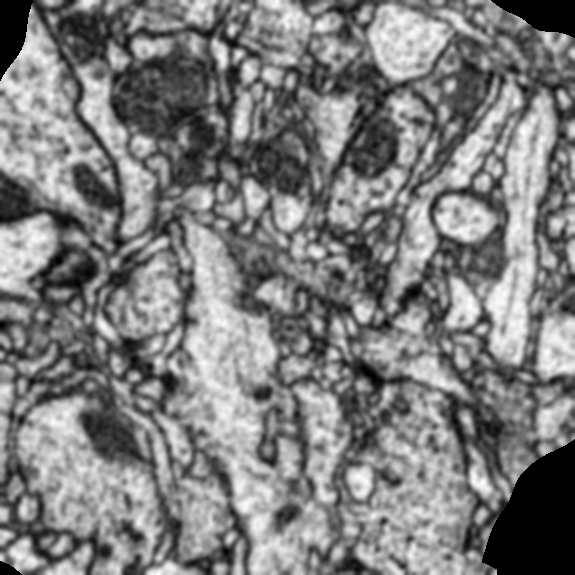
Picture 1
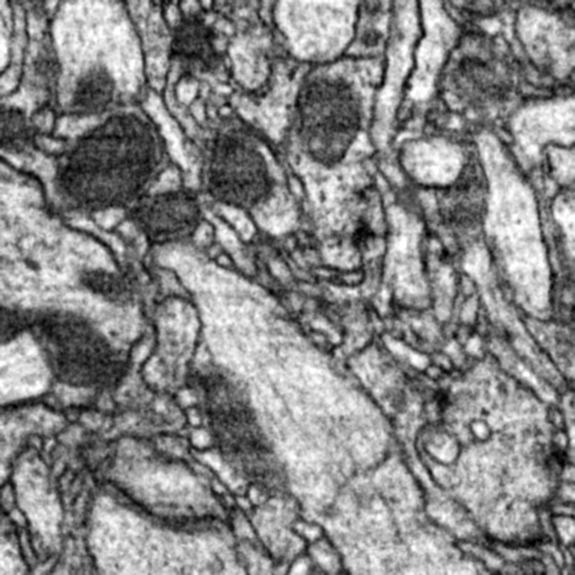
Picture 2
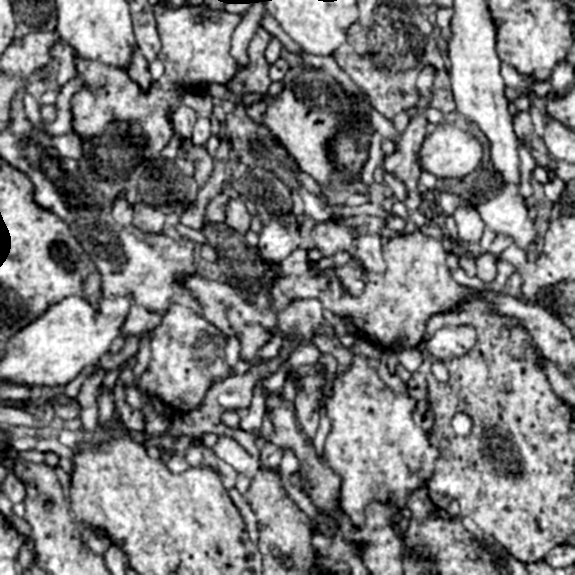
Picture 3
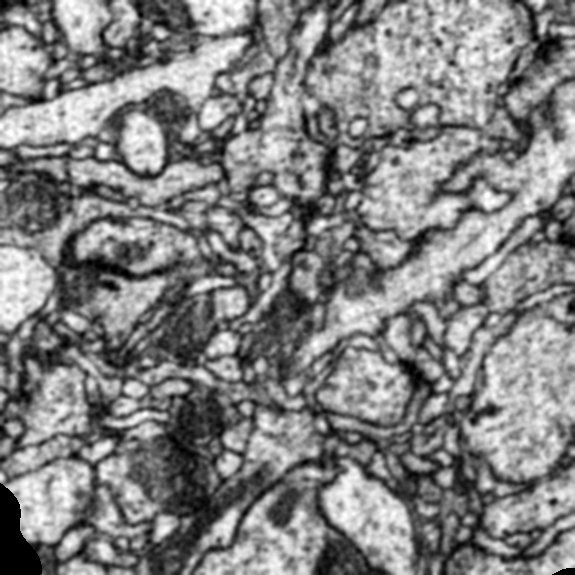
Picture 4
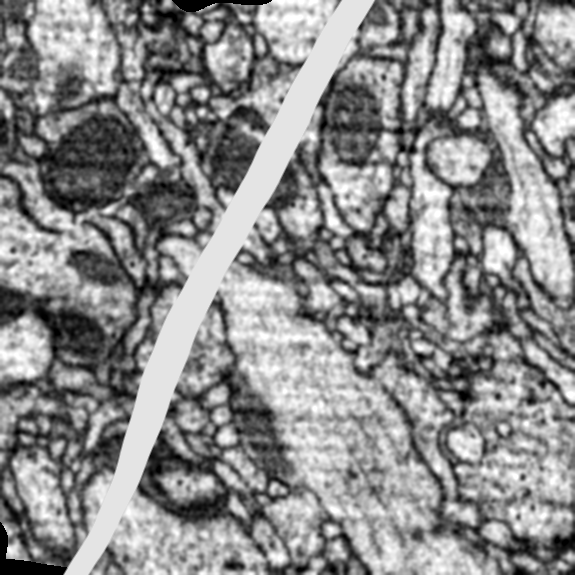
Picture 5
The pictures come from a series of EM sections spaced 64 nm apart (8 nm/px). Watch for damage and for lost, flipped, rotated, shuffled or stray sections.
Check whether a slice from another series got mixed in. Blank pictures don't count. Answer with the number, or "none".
none

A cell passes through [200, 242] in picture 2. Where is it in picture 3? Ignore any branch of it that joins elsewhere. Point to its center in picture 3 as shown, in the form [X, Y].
[215, 212]

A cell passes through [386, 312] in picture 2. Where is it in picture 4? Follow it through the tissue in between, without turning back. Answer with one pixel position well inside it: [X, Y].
[265, 196]

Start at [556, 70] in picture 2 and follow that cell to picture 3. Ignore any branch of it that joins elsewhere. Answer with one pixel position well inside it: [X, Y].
[534, 33]

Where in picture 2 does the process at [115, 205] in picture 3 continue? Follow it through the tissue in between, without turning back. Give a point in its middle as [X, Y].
[106, 217]

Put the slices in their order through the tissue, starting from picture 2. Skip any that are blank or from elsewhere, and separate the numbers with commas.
2, 5, 1, 4, 3

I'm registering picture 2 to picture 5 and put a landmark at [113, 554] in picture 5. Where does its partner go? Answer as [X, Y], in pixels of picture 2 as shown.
[94, 557]

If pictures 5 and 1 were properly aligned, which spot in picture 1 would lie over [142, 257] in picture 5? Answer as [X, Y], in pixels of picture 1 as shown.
[149, 209]

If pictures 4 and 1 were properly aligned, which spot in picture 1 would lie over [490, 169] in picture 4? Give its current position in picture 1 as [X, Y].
[311, 530]

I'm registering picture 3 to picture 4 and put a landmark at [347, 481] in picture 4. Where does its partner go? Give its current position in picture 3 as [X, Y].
[89, 328]

